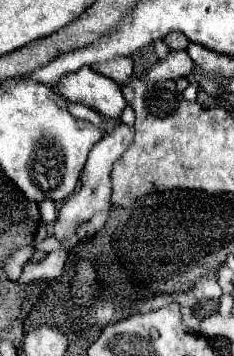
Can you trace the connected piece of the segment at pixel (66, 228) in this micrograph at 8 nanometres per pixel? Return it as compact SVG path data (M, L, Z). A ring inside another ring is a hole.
M120 124L110 134L106 134L102 142L94 144L94 148L90 150L90 156L88 156L84 172L82 172L82 188L62 204L58 220L54 222L52 236L62 244L64 250L72 250L78 244L78 238L76 238L76 226L78 224L90 220L98 210L108 208L108 200L110 200L110 192L112 192L112 188L110 188L112 166L122 156L122 152L132 144L132 138L134 138L134 130L124 126L124 124Z

